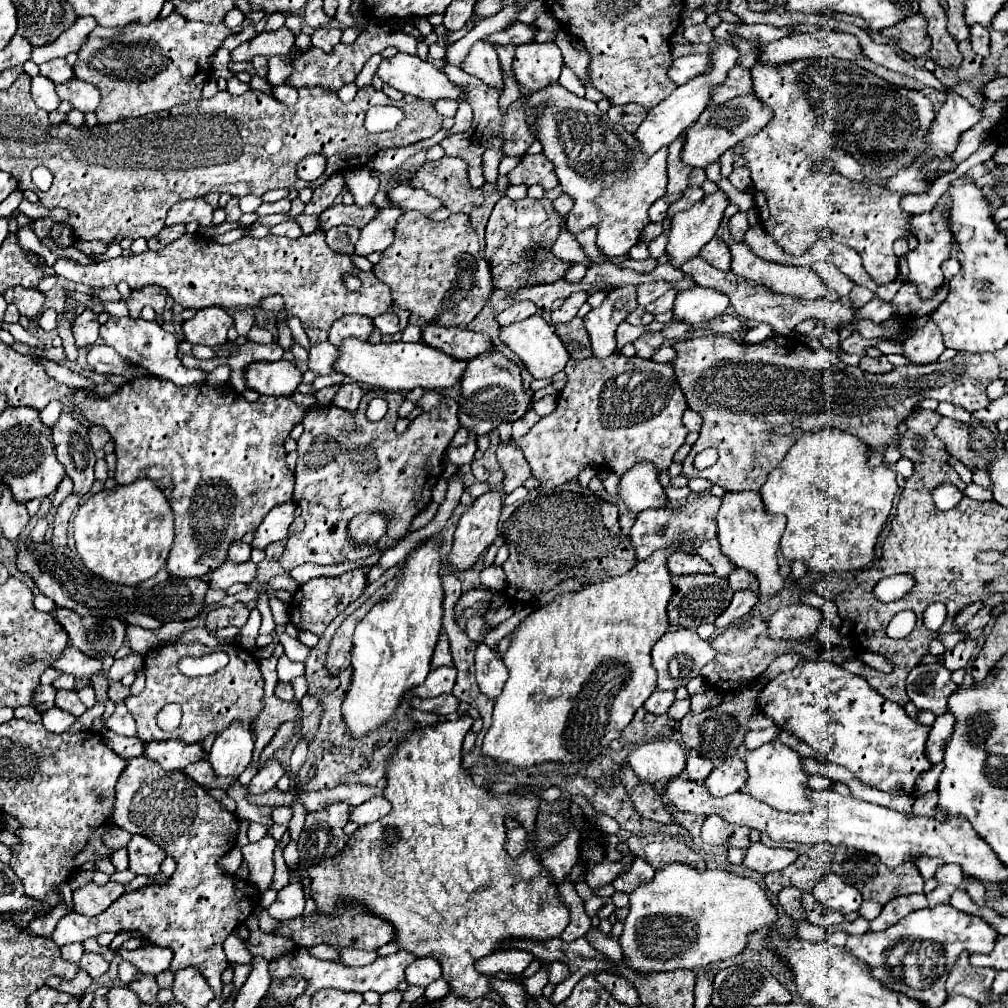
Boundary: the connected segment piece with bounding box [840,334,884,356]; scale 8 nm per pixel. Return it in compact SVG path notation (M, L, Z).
M852 334L848 338L844 339L840 343L840 348L845 353L860 354L860 356L866 356L866 348L868 346L876 346L878 342L882 342L884 338L864 338L860 334Z

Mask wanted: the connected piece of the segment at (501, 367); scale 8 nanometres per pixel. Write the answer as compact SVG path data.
M488 350L468 362L468 374L460 382L462 392L460 392L460 424L468 430L474 430L478 436L480 434L490 434L496 430L502 422L514 422L522 418L528 410L528 404L532 400L530 394L524 392L522 388L522 378L520 378L520 368L504 358L500 350Z

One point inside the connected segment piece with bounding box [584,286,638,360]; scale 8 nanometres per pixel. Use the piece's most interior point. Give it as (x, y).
(601, 323)

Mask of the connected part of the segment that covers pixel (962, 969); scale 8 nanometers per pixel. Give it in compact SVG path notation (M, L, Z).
M960 956L960 962L952 968L952 974L946 980L948 996L968 996L984 1006L992 998L992 982L996 978L996 970L990 968L974 968L968 962L968 956Z

